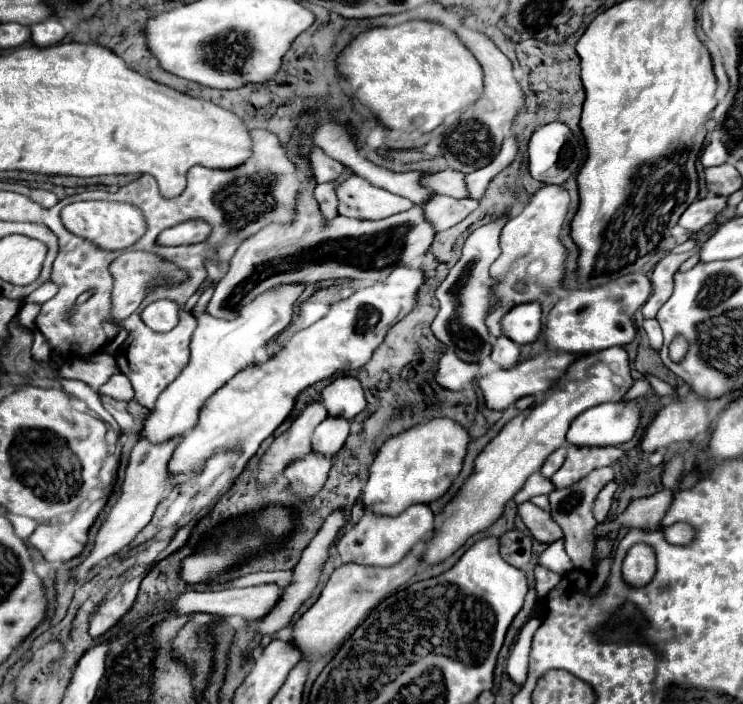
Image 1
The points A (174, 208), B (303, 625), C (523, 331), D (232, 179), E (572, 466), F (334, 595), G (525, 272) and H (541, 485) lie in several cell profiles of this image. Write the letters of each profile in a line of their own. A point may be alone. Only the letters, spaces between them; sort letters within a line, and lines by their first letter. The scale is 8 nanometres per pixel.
A D
B F
C
E
G
H

